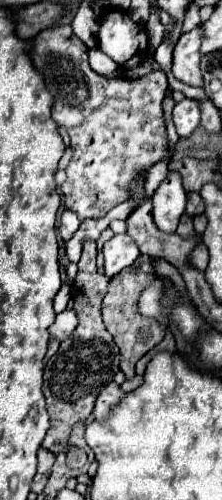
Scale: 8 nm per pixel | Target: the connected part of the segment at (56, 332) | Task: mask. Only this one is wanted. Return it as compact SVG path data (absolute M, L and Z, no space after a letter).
M67 307L65 311L61 311L55 319L55 323L49 327L51 337L55 337L57 341L65 341L67 337L71 337L71 333L77 327L77 315L71 307Z

